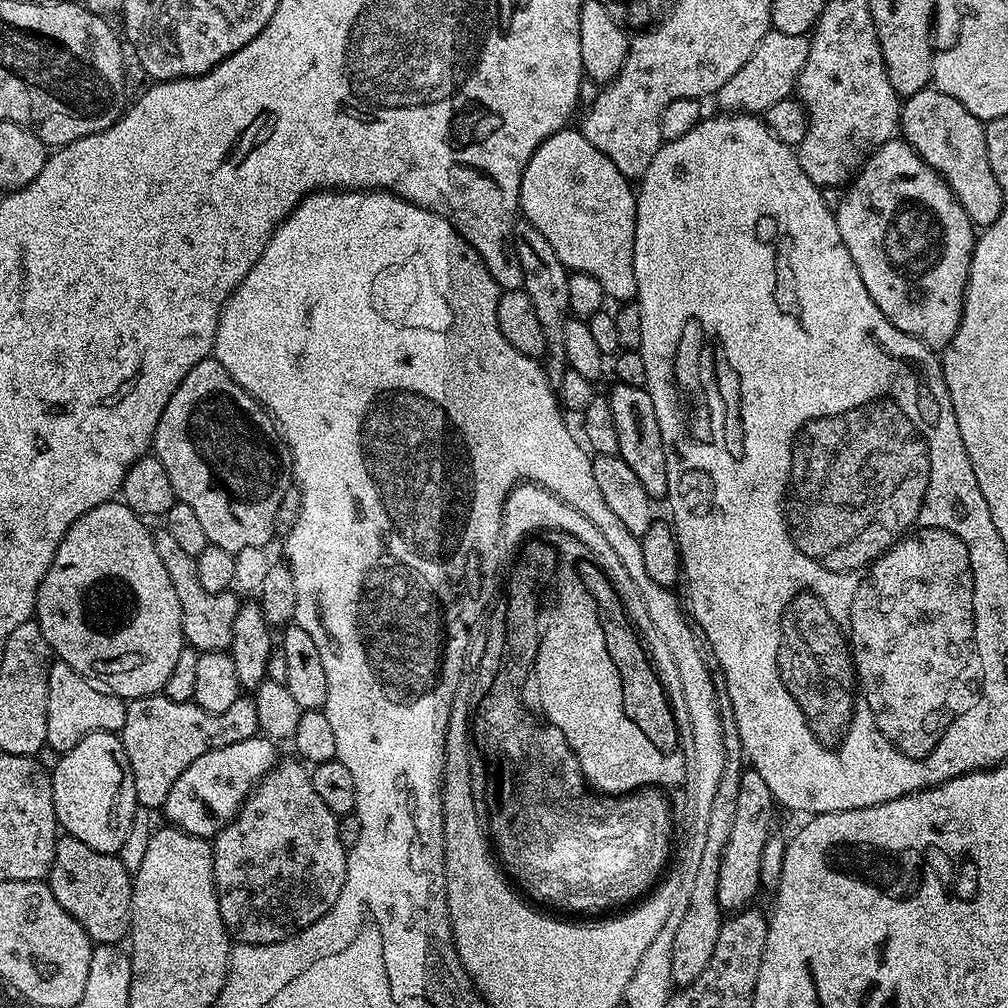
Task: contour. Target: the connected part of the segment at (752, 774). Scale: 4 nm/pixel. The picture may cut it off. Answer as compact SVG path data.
M745 767L738 782L734 827L730 830L730 839L722 852L722 866L718 870L718 906L721 912L743 912L753 903L752 898L760 888L760 867L764 864L764 851L772 836L772 815L775 812L778 812L778 805L770 794L770 786L762 782L762 774L758 774L756 768Z

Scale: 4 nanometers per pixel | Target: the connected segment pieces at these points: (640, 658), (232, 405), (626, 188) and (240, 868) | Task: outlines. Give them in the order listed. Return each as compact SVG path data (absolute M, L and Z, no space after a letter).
M580 564L579 572L582 582L588 587L591 593L598 596L602 608L606 611L608 618L608 633L610 634L610 648L615 656L616 664L619 664L620 672L624 675L624 700L628 704L628 714L656 740L660 748L673 748L680 742L680 735L674 722L672 707L668 705L668 695L664 693L664 688L660 684L660 678L656 674L656 669L649 657L646 655L645 645L632 621L628 619L628 613L624 611L624 603L620 601L620 595L614 590L614 586L608 581L608 576L604 573L599 564Z
M214 358L198 362L198 366L182 378L182 386L174 390L174 398L166 402L166 410L162 410L162 418L158 418L152 448L162 466L166 466L177 501L194 509L209 544L243 554L247 548L260 548L268 539L273 539L274 514L278 514L286 490L294 484L290 457L278 443L276 422L268 409L242 390Z
M569 126L547 136L534 150L520 179L520 207L523 219L528 220L554 246L554 254L572 272L598 278L609 301L632 302L636 299L634 278L634 230L636 229L636 192L620 173L618 166L584 137L583 131Z
M281 759L275 768L270 769L256 783L252 793L248 795L247 800L240 807L240 813L237 814L235 820L226 825L211 841L214 882L216 883L216 893L218 894L218 910L222 914L222 922L228 927L229 937L241 944L277 944L294 934L298 934L306 926L318 922L318 918L322 918L328 913L330 906L334 906L334 902L338 902L338 894L342 894L342 886L346 882L348 854L342 846L342 842L338 842L338 826L336 825L338 817L328 809L326 802L322 802L322 798L318 798L318 794L312 785L309 769L299 759L291 759Z

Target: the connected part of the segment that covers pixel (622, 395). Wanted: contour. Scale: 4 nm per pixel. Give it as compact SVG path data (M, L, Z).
M613 383L612 392L607 393L610 414L614 414L614 427L618 429L618 454L634 470L638 482L646 486L646 494L660 502L668 495L666 478L666 450L662 446L662 430L658 430L658 414L654 414L654 402L647 387L626 386Z

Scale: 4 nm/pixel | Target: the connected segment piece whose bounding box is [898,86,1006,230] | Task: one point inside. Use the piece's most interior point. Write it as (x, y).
(941, 130)

